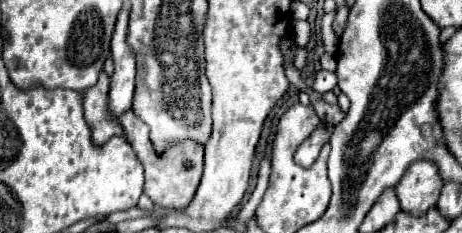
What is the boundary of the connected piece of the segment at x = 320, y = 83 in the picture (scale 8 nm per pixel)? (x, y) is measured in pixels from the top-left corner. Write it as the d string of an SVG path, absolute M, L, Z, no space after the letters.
M320 70L314 78L314 84L312 84L312 90L318 92L318 94L324 94L328 90L334 90L334 86L338 84L338 76L336 72L328 72L328 70Z

